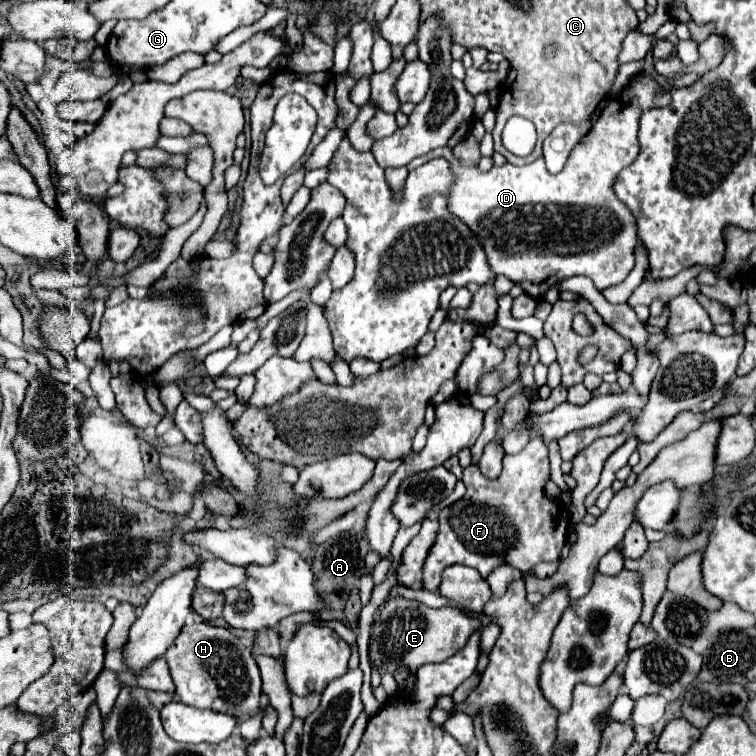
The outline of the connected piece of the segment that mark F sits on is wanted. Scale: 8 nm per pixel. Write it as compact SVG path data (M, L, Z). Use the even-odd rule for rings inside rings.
M532 438L526 444L526 448L520 450L518 454L506 454L504 470L502 470L500 478L496 478L496 480L486 478L472 464L468 468L464 468L462 482L466 484L466 494L462 500L440 510L438 536L424 562L424 590L436 592L440 586L440 580L442 580L442 570L452 564L464 564L464 566L476 568L484 578L488 578L492 568L496 568L502 562L508 562L508 564L516 566L518 570L526 572L532 566L536 566L538 562L558 560L562 546L566 544L570 518L566 522L566 510L564 510L562 502L554 502L544 496L544 484L548 482L548 478L550 478L548 446L538 438Z

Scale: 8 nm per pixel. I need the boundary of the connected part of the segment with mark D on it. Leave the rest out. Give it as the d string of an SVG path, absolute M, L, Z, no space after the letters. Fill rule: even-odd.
M640 72L620 96L610 100L608 108L600 114L594 128L588 132L586 140L574 148L574 152L568 156L564 170L558 174L548 174L544 158L536 158L532 164L526 166L512 166L512 164L492 166L490 172L480 174L476 166L474 168L460 166L460 162L452 156L450 148L436 148L420 158L414 158L408 164L408 168L416 168L432 158L446 158L450 162L454 180L448 192L448 210L454 216L458 216L474 232L474 236L478 236L478 242L486 252L490 268L496 274L504 274L514 284L522 286L524 292L534 300L542 300L544 292L554 286L550 284L550 280L564 280L572 276L588 276L594 282L594 286L602 292L610 286L620 284L634 268L634 248L638 242L634 216L614 196L612 186L618 172L630 166L640 152L638 122L642 112L670 104L668 94L662 96L654 94L658 90L660 86L654 90L654 80L648 74Z

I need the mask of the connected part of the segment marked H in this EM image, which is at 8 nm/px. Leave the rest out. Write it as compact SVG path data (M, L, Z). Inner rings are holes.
M208 622L186 624L164 658L170 666L176 694L184 704L230 712L230 716L238 716L238 722L254 718L260 712L260 670L250 648L242 646L230 630Z

